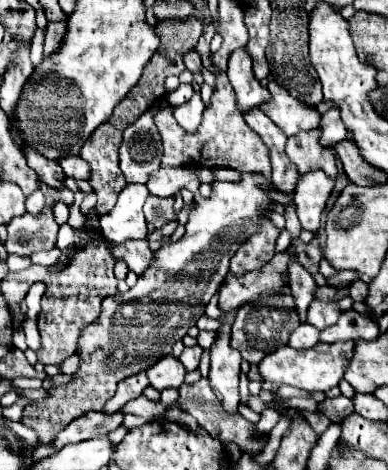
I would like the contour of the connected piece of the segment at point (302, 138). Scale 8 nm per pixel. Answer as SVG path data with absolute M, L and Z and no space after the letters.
M313 129L313 131L303 131L297 133L293 137L287 139L287 157L295 163L299 175L303 175L305 171L315 171L321 169L325 173L329 173L331 177L337 175L337 163L335 163L335 155L331 147L321 147L319 143L319 135L321 129Z

